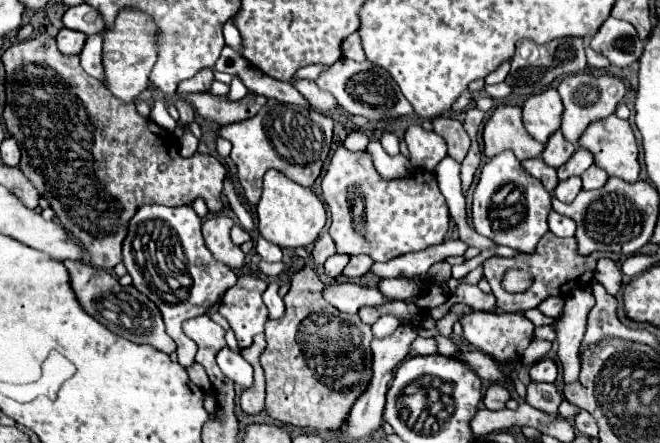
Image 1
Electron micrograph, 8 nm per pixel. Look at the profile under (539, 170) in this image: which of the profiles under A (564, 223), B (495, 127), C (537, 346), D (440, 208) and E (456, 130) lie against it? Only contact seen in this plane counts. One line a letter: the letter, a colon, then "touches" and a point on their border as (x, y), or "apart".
A: apart
B: touches (530, 157)
C: apart
D: apart
E: apart

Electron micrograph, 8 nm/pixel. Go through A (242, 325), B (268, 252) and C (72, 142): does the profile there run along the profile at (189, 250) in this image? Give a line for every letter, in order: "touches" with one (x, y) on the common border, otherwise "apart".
A: touches (227, 290)
B: apart
C: touches (137, 210)

